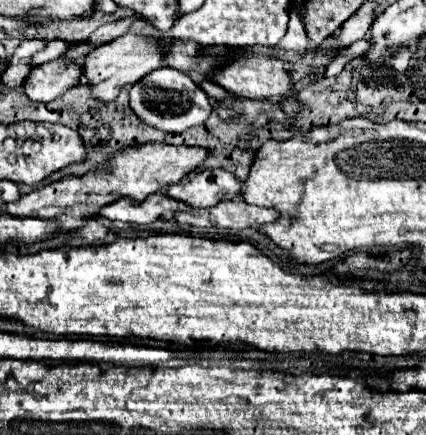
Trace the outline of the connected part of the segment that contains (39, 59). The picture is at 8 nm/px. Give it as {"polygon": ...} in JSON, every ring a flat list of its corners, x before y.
{"polygon":[[52,40,48,46,46,46,46,50,42,50,42,52,38,52,38,56,34,56,34,64,38,66,38,64,44,64,44,62,50,62,50,60,54,60,54,58,60,58,60,56,64,56,72,46,74,46,76,42,66,42,66,40]]}

